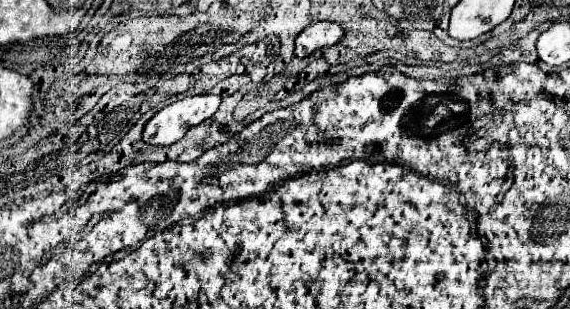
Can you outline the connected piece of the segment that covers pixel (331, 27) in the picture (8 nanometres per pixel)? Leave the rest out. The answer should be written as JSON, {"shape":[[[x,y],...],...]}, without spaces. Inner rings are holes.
{"shape":[[[312,22],[294,40],[296,56],[298,58],[310,56],[312,52],[316,52],[324,46],[332,46],[332,44],[340,42],[342,36],[344,36],[342,28],[332,22]]]}

